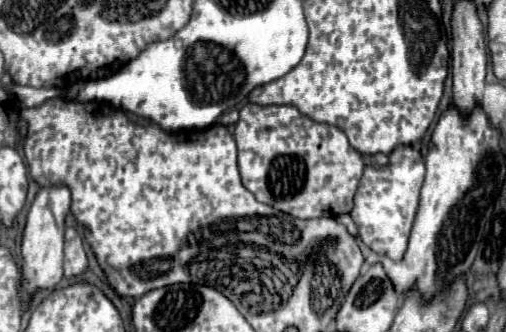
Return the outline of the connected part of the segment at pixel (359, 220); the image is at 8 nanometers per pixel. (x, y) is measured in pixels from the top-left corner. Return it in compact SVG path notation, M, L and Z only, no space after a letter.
M397 146L389 154L389 162L385 166L367 166L357 194L355 206L351 210L351 218L359 228L359 238L373 252L385 254L391 260L401 260L407 250L409 232L419 206L419 190L425 176L425 162L419 150L413 146Z

